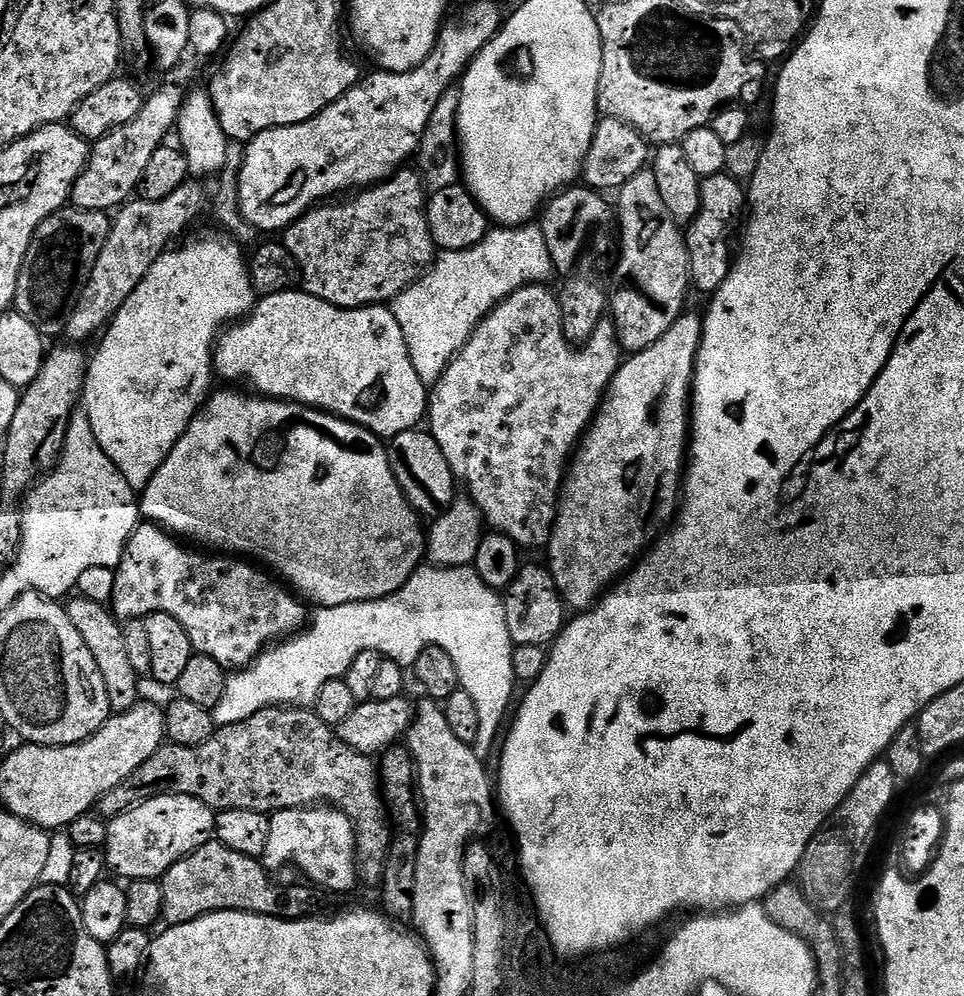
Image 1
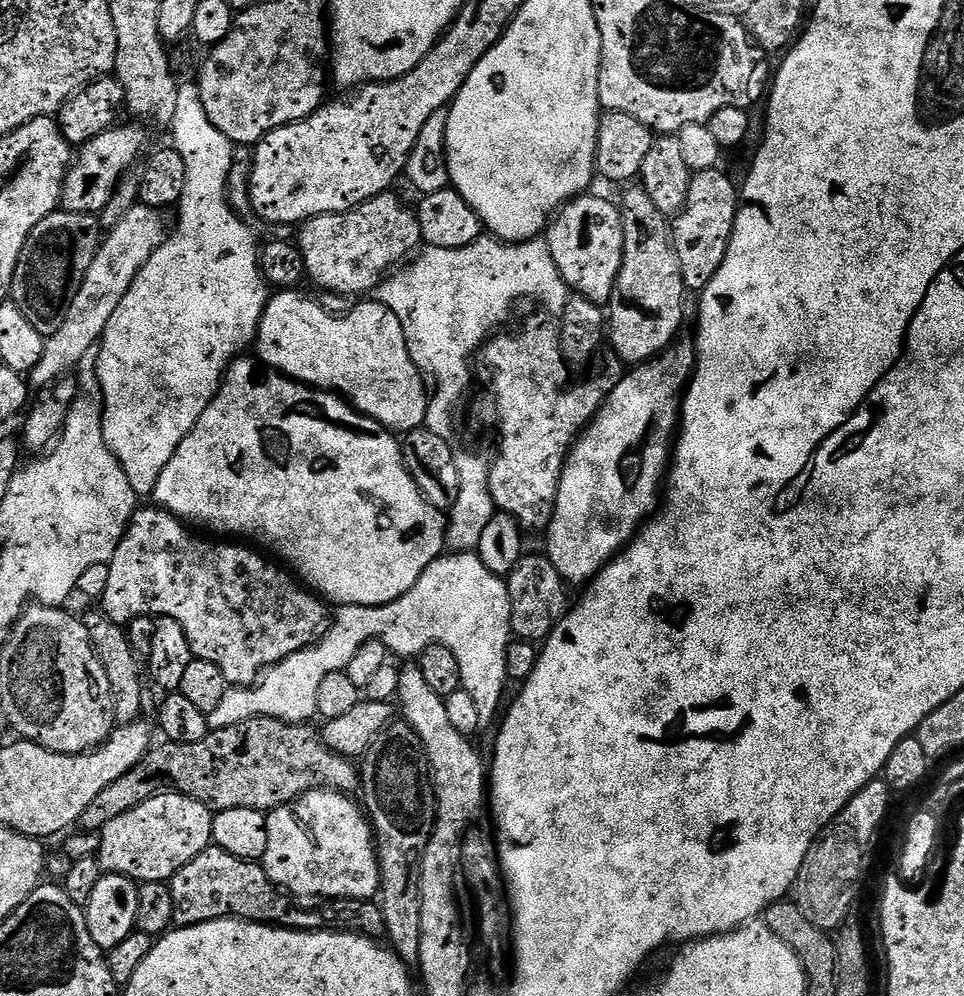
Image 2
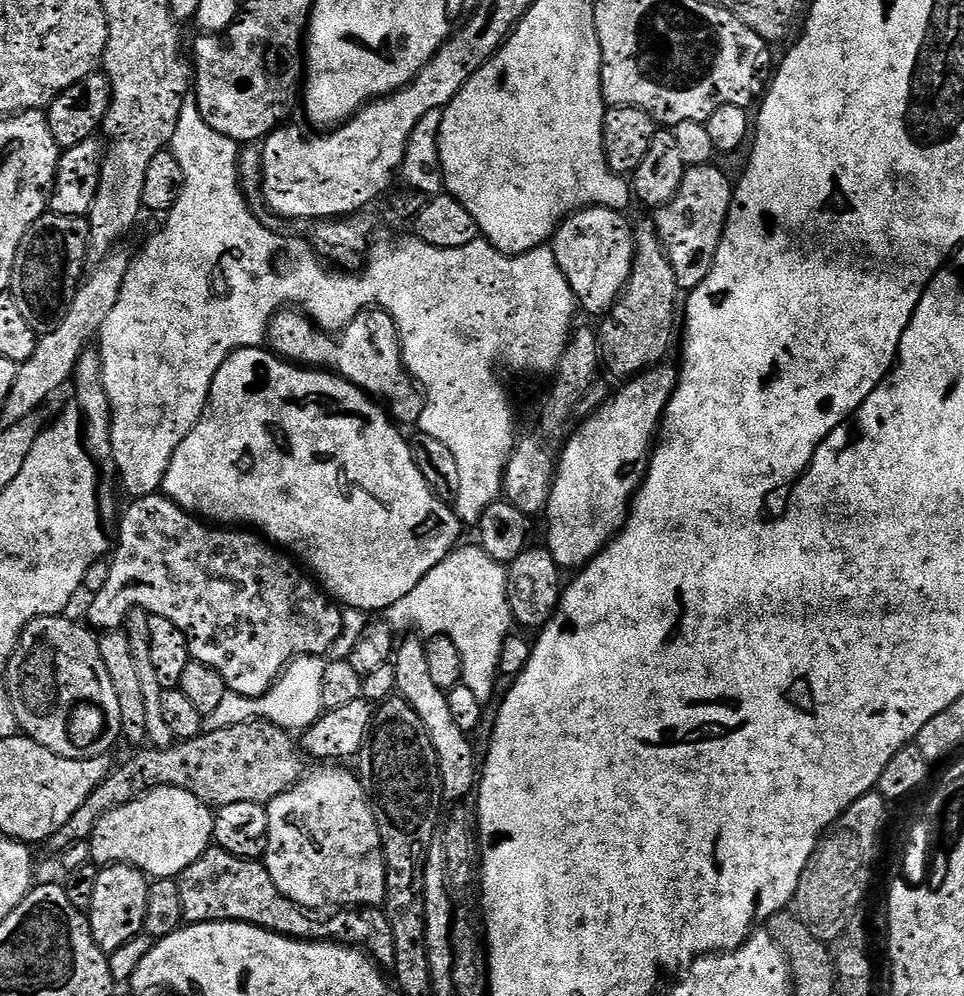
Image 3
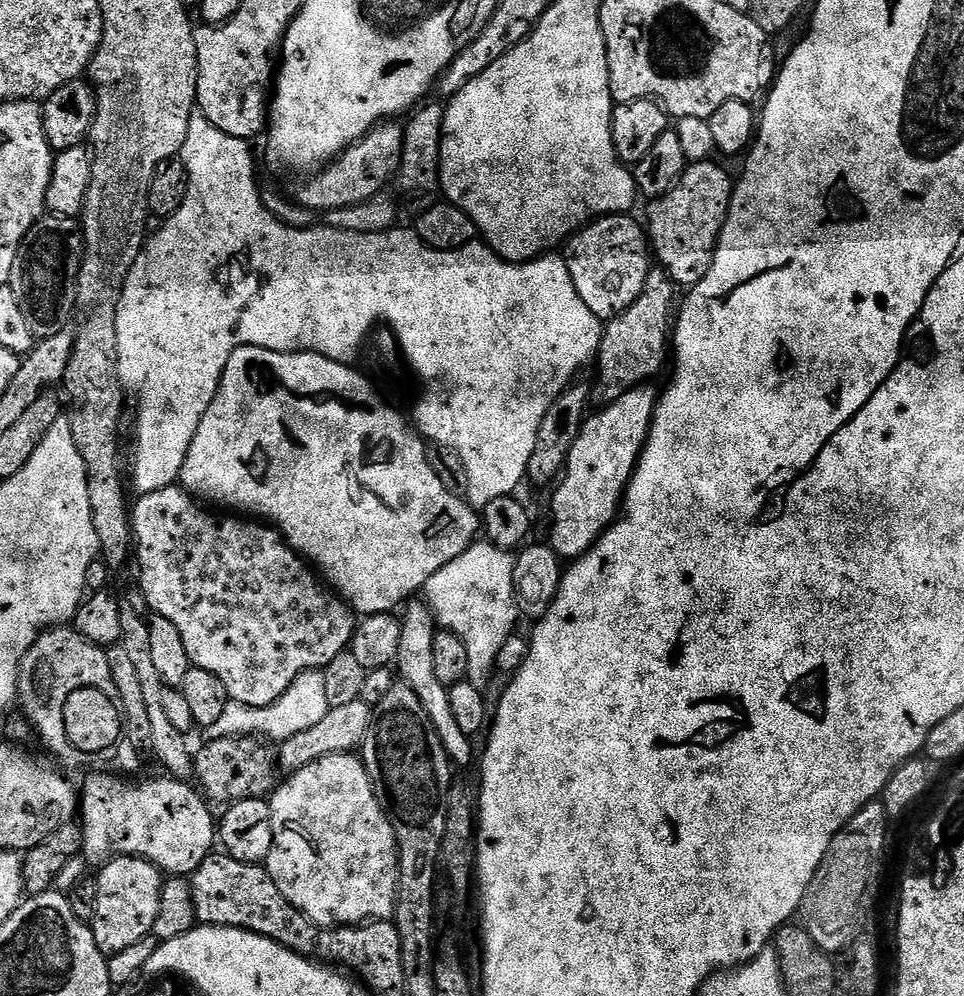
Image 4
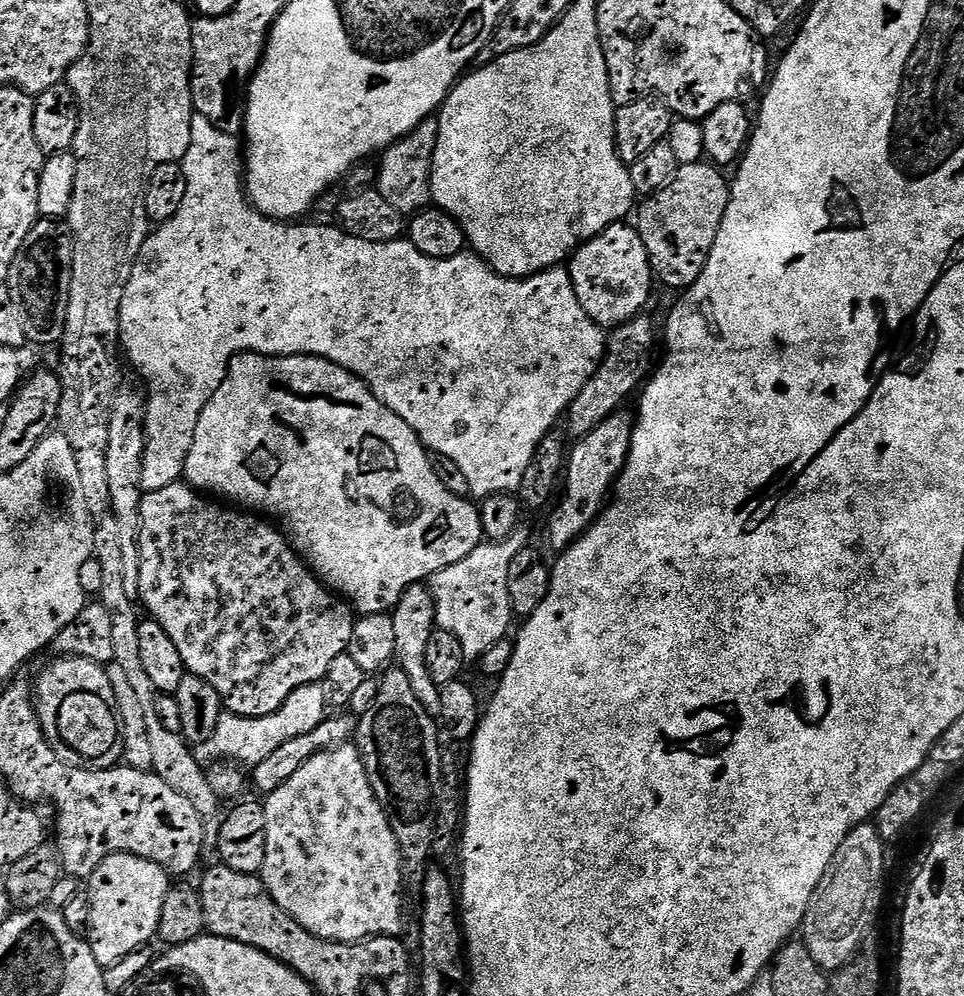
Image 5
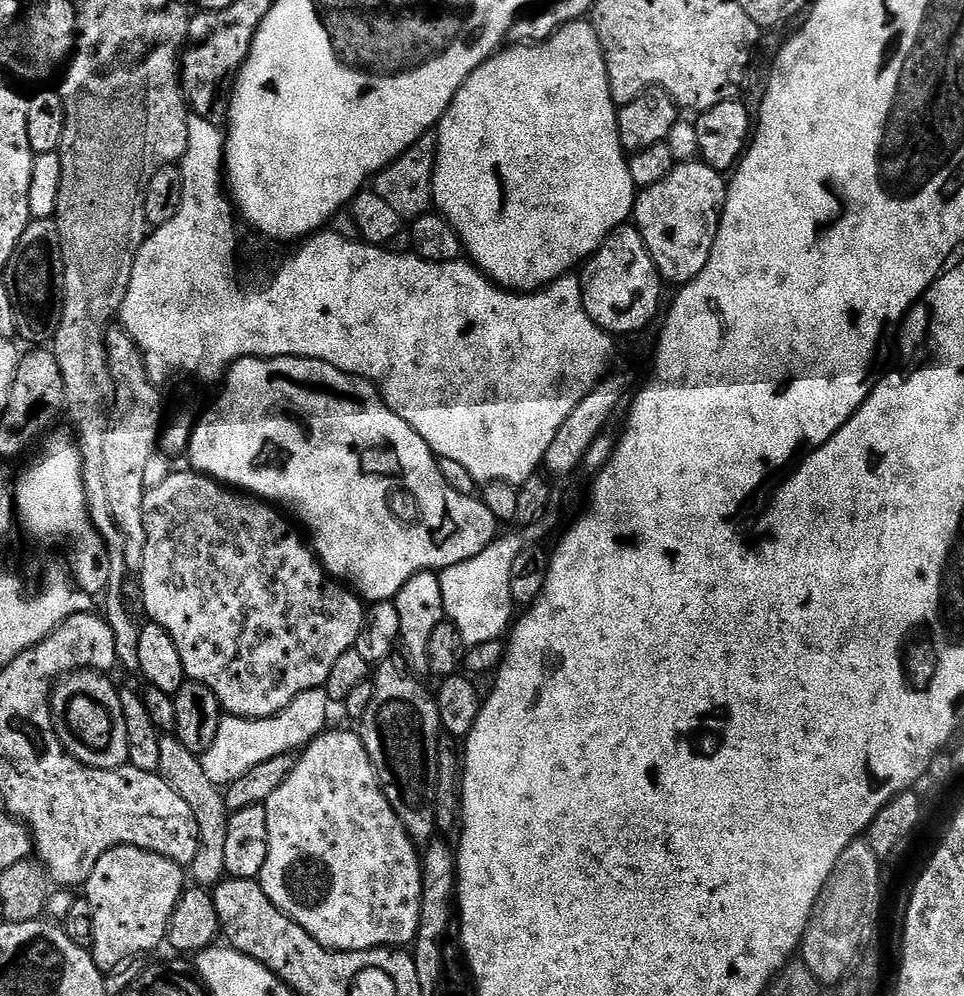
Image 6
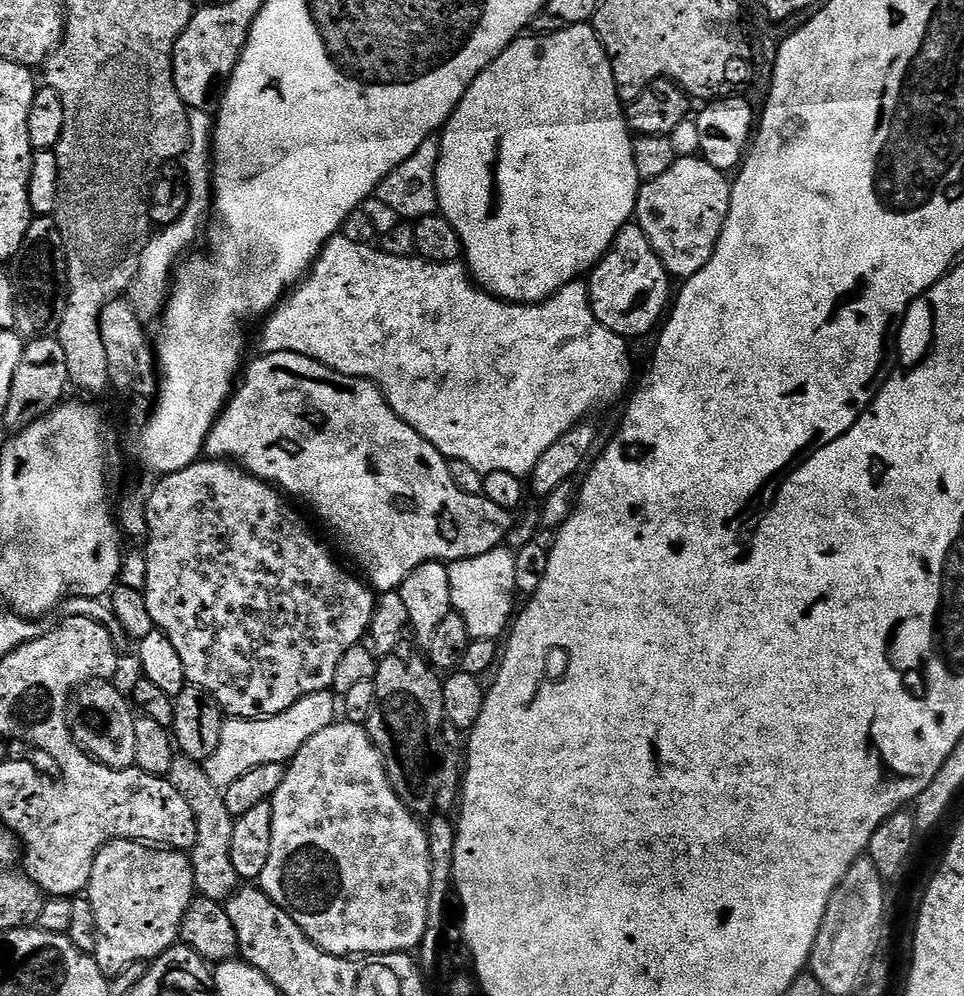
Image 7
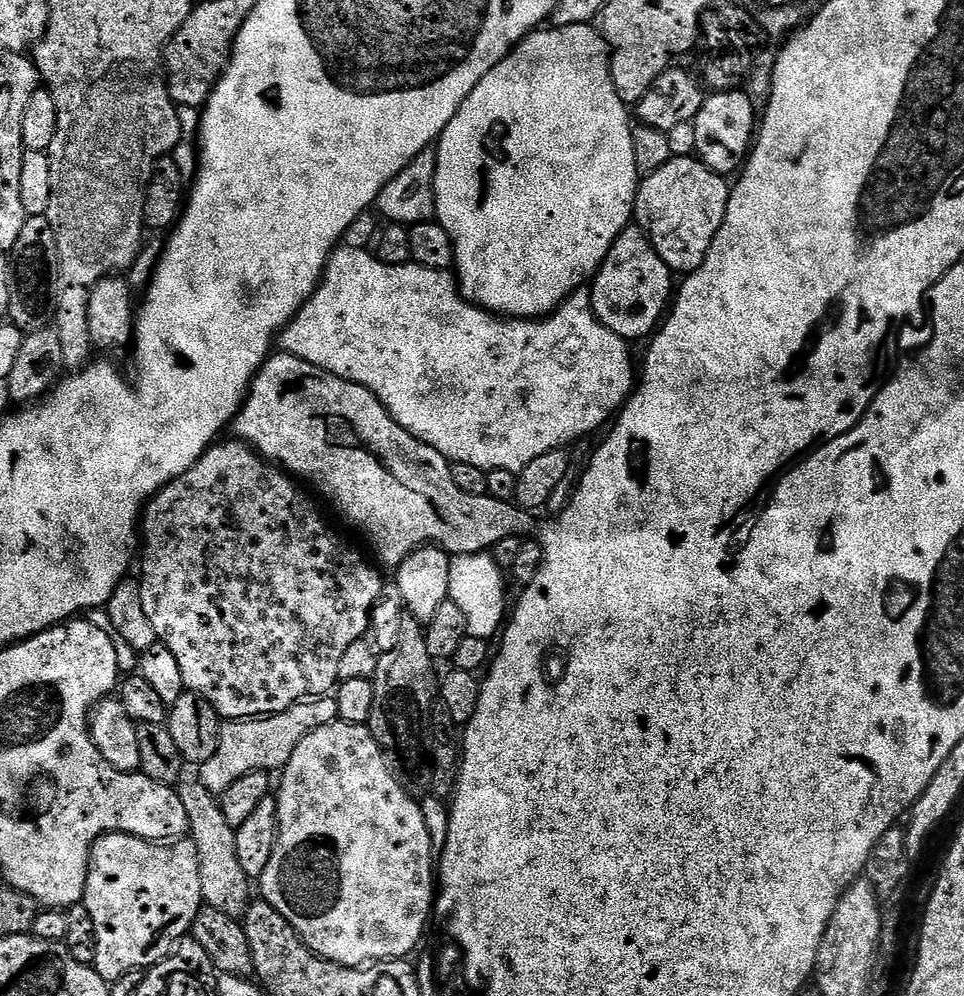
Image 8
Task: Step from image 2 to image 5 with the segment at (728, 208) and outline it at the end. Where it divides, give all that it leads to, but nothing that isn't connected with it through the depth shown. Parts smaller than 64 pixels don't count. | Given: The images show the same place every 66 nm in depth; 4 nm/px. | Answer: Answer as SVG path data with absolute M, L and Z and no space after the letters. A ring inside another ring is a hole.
M711 162L680 164L673 179L639 205L634 227L640 231L659 283L687 290L702 274L728 205L730 184L720 172Z

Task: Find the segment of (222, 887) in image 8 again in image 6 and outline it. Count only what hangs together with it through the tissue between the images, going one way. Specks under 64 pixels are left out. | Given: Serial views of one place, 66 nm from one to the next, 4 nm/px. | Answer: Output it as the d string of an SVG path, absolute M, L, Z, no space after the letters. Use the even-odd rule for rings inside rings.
M164 734L160 737L160 771L162 777L171 788L178 793L194 810L194 818L198 822L200 845L198 854L194 854L194 862L190 865L190 876L197 885L209 890L216 887L226 876L226 826L230 815L224 793L210 778L206 778L206 770L202 770L200 757L194 755L175 735Z

